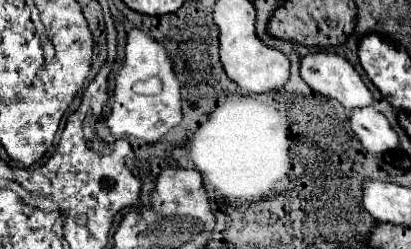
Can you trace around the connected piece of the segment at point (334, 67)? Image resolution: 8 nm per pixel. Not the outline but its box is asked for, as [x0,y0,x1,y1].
[301,53,373,111]

